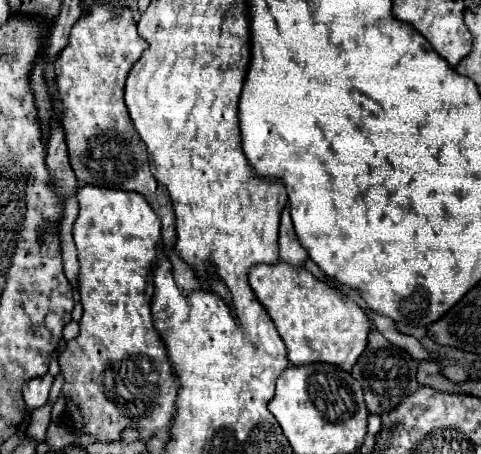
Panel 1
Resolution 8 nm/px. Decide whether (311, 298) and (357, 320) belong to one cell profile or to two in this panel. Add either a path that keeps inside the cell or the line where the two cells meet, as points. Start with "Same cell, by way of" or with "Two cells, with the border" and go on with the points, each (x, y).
Same cell, by way of (330, 297), (336, 301), (349, 310)

